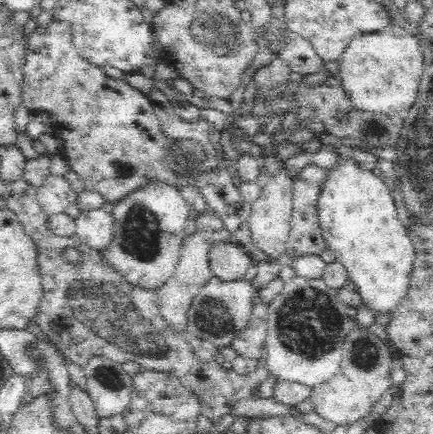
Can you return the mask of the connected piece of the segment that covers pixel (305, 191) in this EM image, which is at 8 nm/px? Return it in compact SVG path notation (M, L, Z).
M310 163L296 170L294 211L286 245L287 253L294 257L320 255L327 249L318 220L317 197L328 171Z

